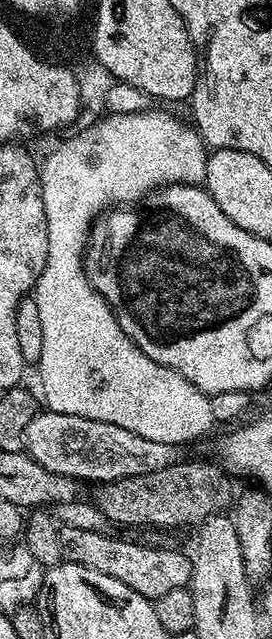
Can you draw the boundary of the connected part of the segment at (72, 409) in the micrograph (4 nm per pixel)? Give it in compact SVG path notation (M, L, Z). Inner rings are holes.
M151 112L106 115L96 125L61 142L41 161L39 182L43 188L49 251L43 276L33 290L37 315L41 315L43 336L37 372L43 384L46 408L50 412L116 424L145 439L183 447L187 445L186 441L197 440L216 424L211 410L211 397L182 374L157 363L145 351L141 351L141 347L137 347L137 343L128 337L127 330L115 318L114 308L91 286L88 270L83 270L83 248L87 245L91 224L98 213L106 214L112 207L127 207L123 205L139 201L147 192L150 194L172 183L199 185L206 178L209 149L198 132L188 122L187 126L167 113Z

